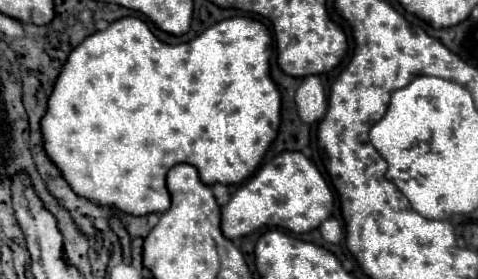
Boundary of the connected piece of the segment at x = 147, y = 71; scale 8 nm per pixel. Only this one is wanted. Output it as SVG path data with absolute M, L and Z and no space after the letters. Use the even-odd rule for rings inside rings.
M123 17L119 21L113 21L105 31L89 35L67 57L67 63L63 65L63 71L59 73L59 79L55 81L51 99L47 101L47 111L41 119L43 147L49 155L49 159L59 167L63 179L67 179L69 187L77 195L83 195L85 199L91 199L91 203L99 203L101 207L113 207L113 209L119 209L119 211L135 215L135 217L149 215L149 213L165 213L169 209L171 199L169 199L169 191L165 187L165 175L161 171L167 173L177 163L193 165L199 171L199 179L207 185L215 185L215 183L237 185L257 171L257 167L259 167L265 151L273 143L279 123L281 123L281 95L279 95L277 85L269 77L269 59L271 59L271 35L269 35L267 27L253 17L231 17L231 19L219 21L213 27L209 27L205 33L195 37L193 41L181 43L181 45L165 45L151 33L149 25L143 19ZM127 125L147 125L147 131L139 131L139 127L127 127Z

